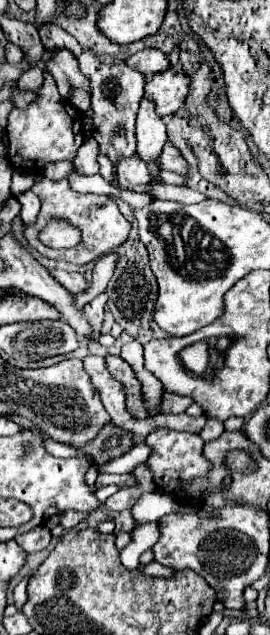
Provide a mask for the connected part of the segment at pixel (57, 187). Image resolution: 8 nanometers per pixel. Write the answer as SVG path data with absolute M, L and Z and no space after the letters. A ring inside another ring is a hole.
M43 179L41 183L35 183L31 187L33 193L39 195L41 199L41 211L37 217L37 223L33 227L25 229L25 237L31 243L31 247L35 247L39 253L47 258L54 260L63 260L71 262L78 266L83 266L94 262L95 259L113 253L119 245L123 245L129 239L129 231L131 231L131 223L121 215L117 203L107 197L107 195L91 195L91 193L77 193L71 189L69 181L51 181L51 179ZM51 219L63 219L69 221L73 227L77 225L81 231L81 242L78 246L70 249L51 249L47 245L43 245L39 239L29 239L29 237L37 237L43 227L47 227L47 223Z

